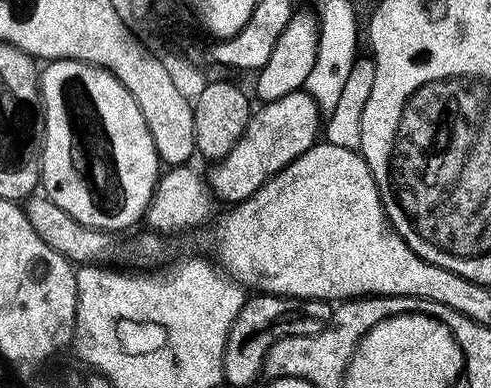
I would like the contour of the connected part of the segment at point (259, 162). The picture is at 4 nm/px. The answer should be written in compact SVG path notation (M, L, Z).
M295 90L290 92L290 96L263 103L253 109L238 144L234 144L231 152L213 165L216 167L212 171L207 171L206 181L221 203L235 204L246 200L254 196L266 180L282 172L282 168L298 160L302 152L316 145L321 134L322 112L307 90Z

